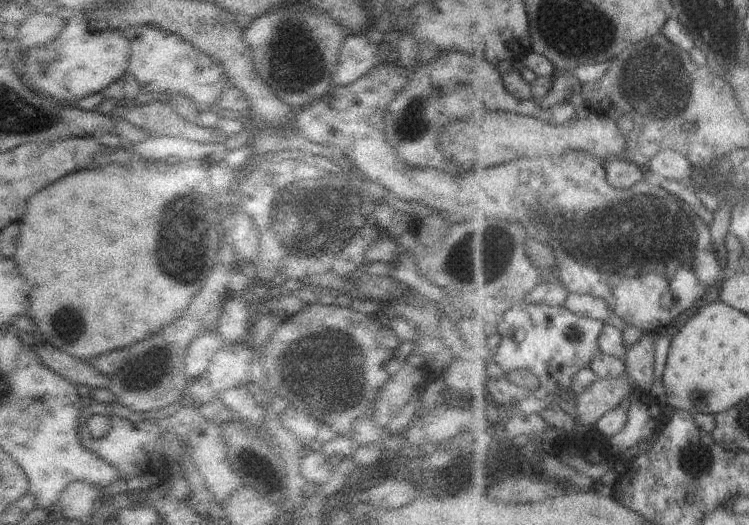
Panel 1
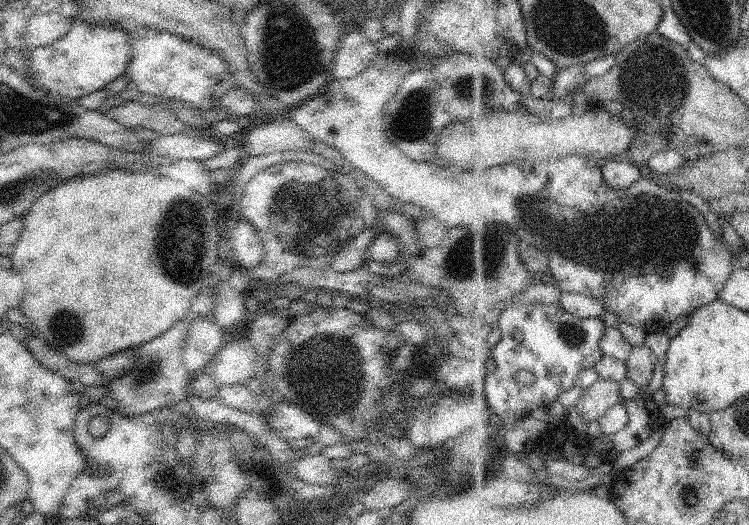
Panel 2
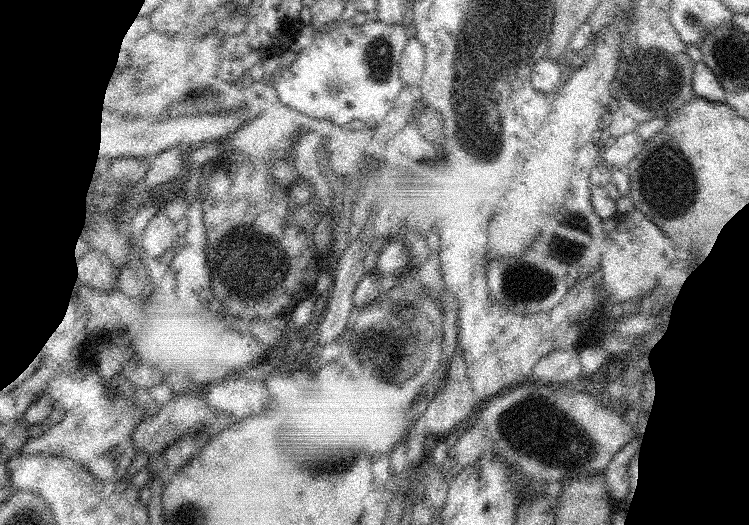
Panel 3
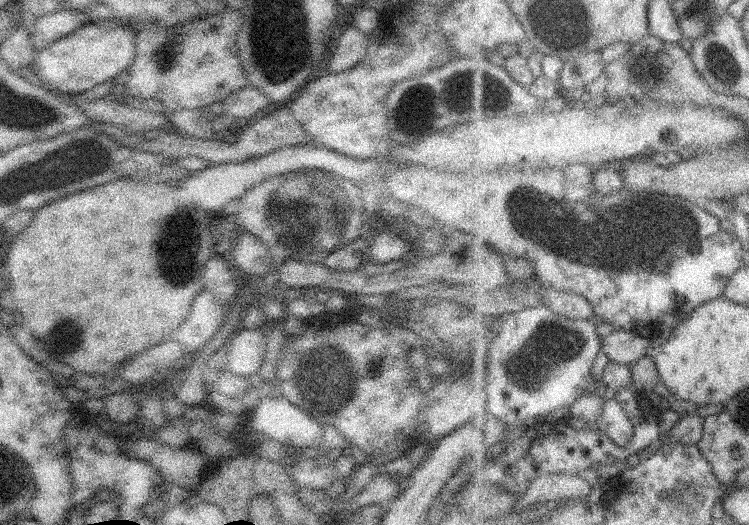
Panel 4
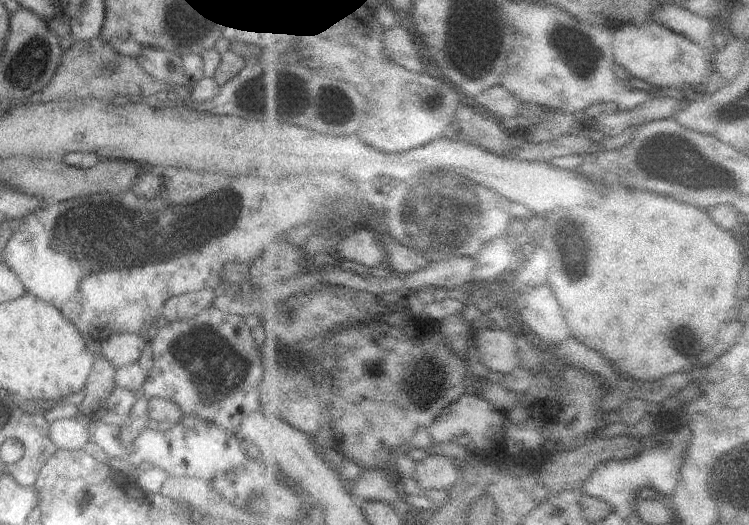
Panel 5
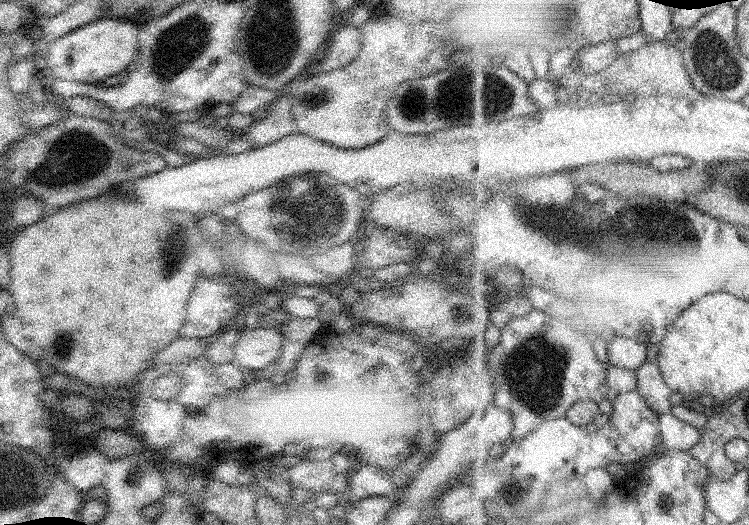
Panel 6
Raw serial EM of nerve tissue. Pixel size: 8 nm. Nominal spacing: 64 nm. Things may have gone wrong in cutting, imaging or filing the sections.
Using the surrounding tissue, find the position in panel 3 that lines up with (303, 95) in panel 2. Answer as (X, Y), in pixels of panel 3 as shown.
(500, 393)

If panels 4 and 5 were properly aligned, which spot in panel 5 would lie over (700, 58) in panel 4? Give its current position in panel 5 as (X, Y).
(48, 58)

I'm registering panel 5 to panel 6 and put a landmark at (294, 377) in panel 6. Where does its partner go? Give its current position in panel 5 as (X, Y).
(454, 377)

